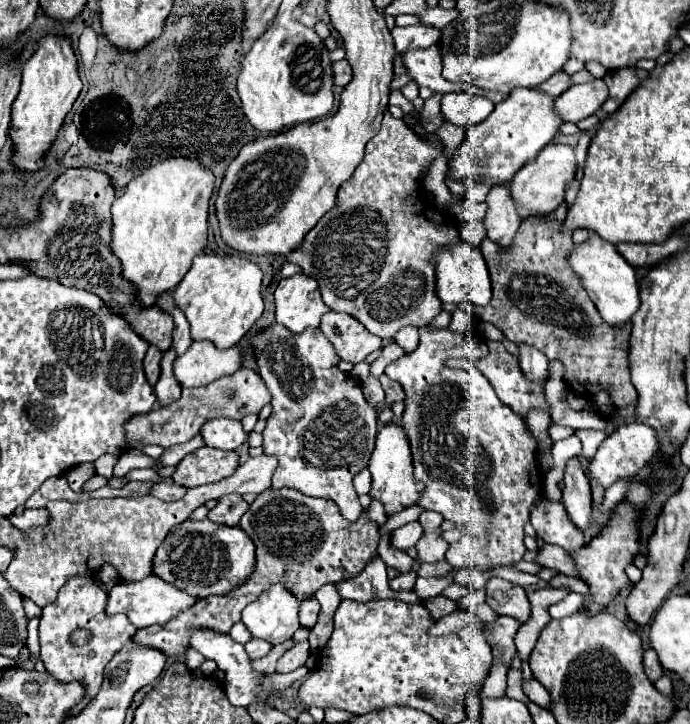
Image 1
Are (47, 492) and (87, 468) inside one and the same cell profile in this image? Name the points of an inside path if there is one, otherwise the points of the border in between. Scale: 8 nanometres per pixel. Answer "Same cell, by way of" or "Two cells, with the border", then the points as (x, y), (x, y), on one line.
Two cells, with the border (65, 474), (70, 489), (72, 489), (74, 493), (81, 494)

